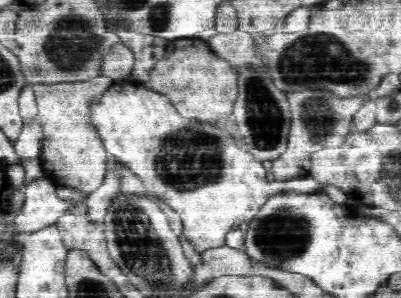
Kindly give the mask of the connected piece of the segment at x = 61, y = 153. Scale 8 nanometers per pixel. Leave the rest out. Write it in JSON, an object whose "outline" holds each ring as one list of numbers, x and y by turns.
{"outline":[[96,76,84,81,52,85,30,83,38,104,38,123,42,132,38,163,42,176,53,186,95,191,103,182,109,151,99,127,93,121,93,106,101,102,113,79]]}

